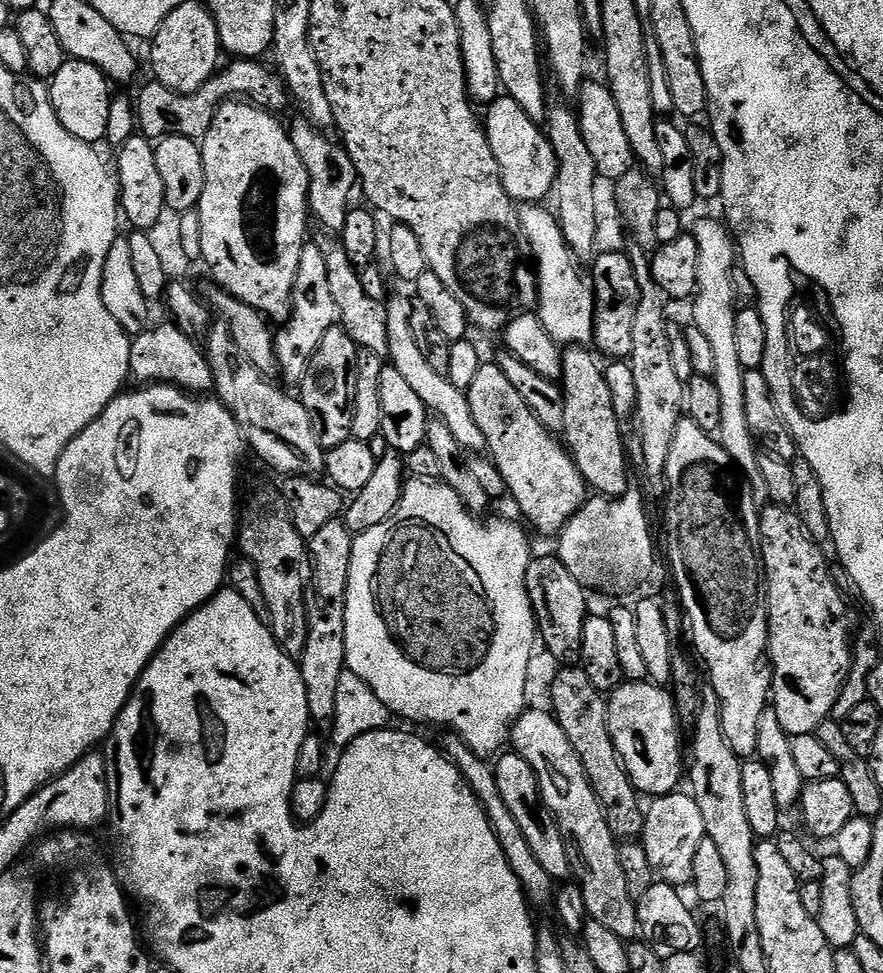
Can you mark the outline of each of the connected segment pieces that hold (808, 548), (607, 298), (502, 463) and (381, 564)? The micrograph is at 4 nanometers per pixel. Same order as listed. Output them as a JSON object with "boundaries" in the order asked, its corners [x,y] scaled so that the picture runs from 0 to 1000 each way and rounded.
{"boundaries":[[[[871,517],[861,528],[861,572],[865,575],[865,591],[867,593],[867,616],[870,618],[870,673],[874,684],[874,709],[872,712],[872,727],[881,734],[881,742],[886,742],[886,750],[890,750],[894,758],[908,754],[923,754],[926,746],[939,739],[945,730],[945,721],[949,721],[949,713],[954,711],[954,705],[963,693],[965,683],[965,658],[963,651],[965,645],[965,633],[960,630],[960,621],[938,585],[938,576],[933,572],[934,564],[920,554],[920,550],[911,545],[904,528],[887,518]]],[[[710,258],[682,259],[668,271],[670,274],[668,295],[670,304],[675,307],[673,339],[670,340],[673,358],[680,366],[682,364],[690,366],[693,370],[710,371],[718,360],[718,323],[723,319],[725,305],[723,286],[718,282],[718,273],[713,269]]],[[[545,373],[528,406],[537,434],[541,434],[546,450],[550,450],[552,468],[569,487],[578,514],[580,510],[590,528],[614,550],[629,552],[668,510],[668,502],[656,485],[648,466],[618,438],[614,438],[614,434],[609,434],[609,430],[605,430],[605,421],[600,421],[600,417],[591,413],[587,401],[578,397],[565,373]]],[[[467,491],[459,496],[453,518],[444,531],[428,541],[419,541],[419,545],[407,548],[399,557],[392,615],[392,687],[410,697],[414,705],[419,705],[445,737],[454,736],[458,740],[472,740],[476,744],[495,744],[498,748],[507,748],[503,750],[511,750],[520,756],[528,767],[532,767],[536,775],[557,779],[576,764],[580,745],[596,731],[597,724],[593,723],[598,719],[598,686],[602,682],[602,665],[609,662],[609,646],[598,608],[593,604],[598,579],[605,573],[605,567],[598,564],[597,549],[575,534],[557,534],[553,540],[548,540],[548,536],[536,530],[519,508],[514,508],[514,504],[501,495]]]]}

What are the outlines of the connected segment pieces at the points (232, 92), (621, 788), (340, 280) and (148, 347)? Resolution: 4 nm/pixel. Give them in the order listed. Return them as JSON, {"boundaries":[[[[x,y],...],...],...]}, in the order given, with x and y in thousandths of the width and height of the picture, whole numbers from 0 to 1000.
{"boundaries":[[[[267,60],[262,63],[259,70],[250,69],[243,78],[236,79],[232,86],[227,87],[223,95],[198,95],[188,88],[176,84],[169,84],[159,95],[154,103],[154,127],[157,139],[164,140],[166,144],[180,146],[190,140],[205,140],[215,142],[223,146],[230,145],[231,139],[238,134],[238,125],[242,125],[242,117],[251,108],[264,101],[280,101],[284,106],[309,116],[317,117],[325,107],[328,107],[326,91],[323,90],[320,81],[307,69],[294,66],[290,60]]],[[[639,684],[633,688],[635,691],[625,699],[625,725],[623,731],[631,742],[641,750],[641,758],[646,758],[646,767],[655,775],[659,787],[670,805],[670,811],[675,814],[677,824],[686,837],[686,845],[691,853],[698,859],[699,864],[716,865],[729,858],[729,836],[730,831],[725,830],[726,819],[717,808],[711,793],[707,790],[707,784],[702,781],[700,771],[691,758],[691,746],[689,745],[689,720],[685,712],[673,709],[668,697],[664,697],[660,687],[656,684]]],[[[367,240],[364,244],[360,250],[365,257],[365,265],[369,265],[369,286],[374,289],[374,303],[378,306],[378,314],[383,314],[384,336],[390,337],[392,343],[396,343],[404,358],[419,360],[431,368],[438,367],[436,313],[414,303],[408,280],[396,269],[396,261],[392,261],[392,253],[387,253],[384,245],[376,240]]],[[[198,332],[181,333],[178,337],[164,336],[148,346],[147,376],[145,385],[159,397],[171,397],[173,395],[194,395],[197,399],[204,399],[214,405],[236,405],[241,402],[240,381],[238,372],[231,367],[231,359],[219,346],[212,345]]]]}

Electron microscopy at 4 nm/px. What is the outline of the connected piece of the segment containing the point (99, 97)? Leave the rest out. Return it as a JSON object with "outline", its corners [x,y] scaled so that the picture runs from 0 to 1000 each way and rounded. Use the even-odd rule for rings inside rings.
{"outline":[[[74,61],[70,72],[61,76],[57,83],[57,98],[61,117],[66,117],[66,125],[84,142],[109,150],[122,136],[122,126],[127,123],[127,95],[125,83],[117,72],[96,62]]]}

